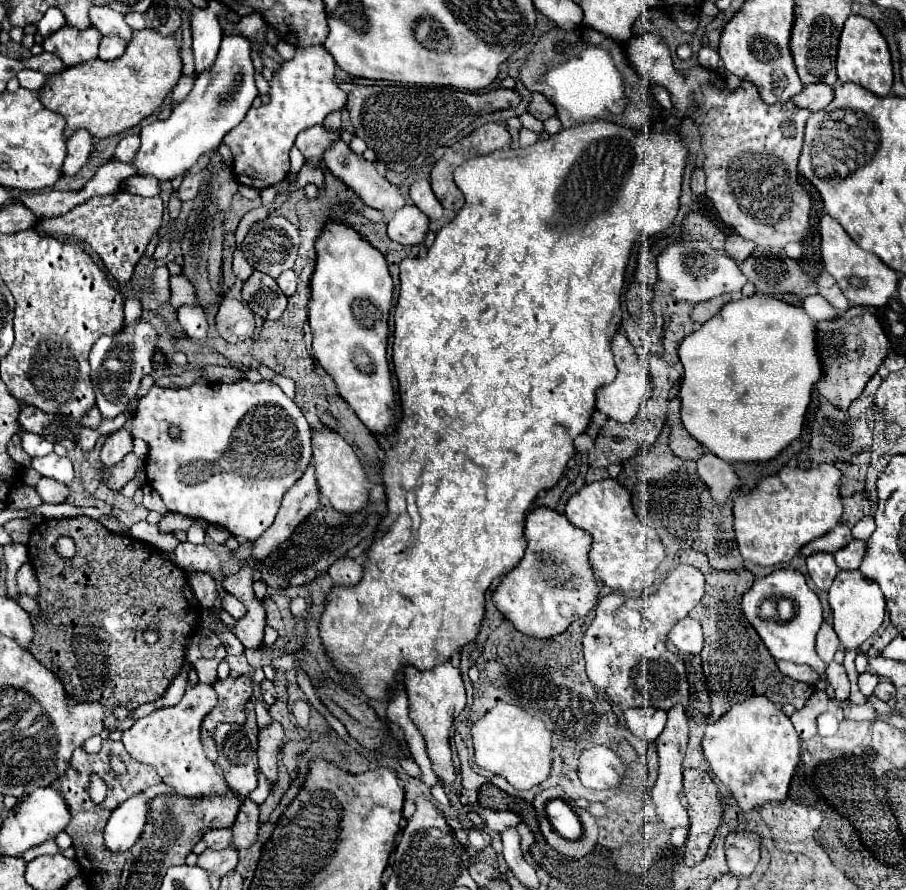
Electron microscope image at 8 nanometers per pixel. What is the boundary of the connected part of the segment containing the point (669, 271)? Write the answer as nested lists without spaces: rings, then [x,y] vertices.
[[[682,243],[666,247],[658,257],[658,277],[674,289],[672,295],[678,297],[678,301],[692,303],[702,303],[724,293],[736,297],[746,285],[746,275],[740,271],[740,267],[730,257],[726,257],[724,251],[714,251],[704,243]]]

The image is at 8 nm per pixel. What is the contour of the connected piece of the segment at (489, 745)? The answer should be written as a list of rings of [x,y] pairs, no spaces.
[[[498,703],[472,727],[472,739],[476,749],[476,765],[504,777],[516,789],[532,789],[548,779],[552,769],[552,733],[546,729],[544,721],[530,715],[528,711]]]

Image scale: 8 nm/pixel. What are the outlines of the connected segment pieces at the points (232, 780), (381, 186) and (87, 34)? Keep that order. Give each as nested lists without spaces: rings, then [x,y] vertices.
[[[222,723],[214,731],[218,745],[216,765],[222,769],[228,787],[246,797],[256,789],[258,739],[244,725]]]
[[[336,141],[330,147],[330,151],[324,153],[324,163],[326,163],[328,171],[334,177],[338,177],[342,183],[346,183],[360,197],[360,201],[364,205],[374,207],[374,209],[378,209],[382,213],[394,213],[396,209],[400,209],[404,205],[404,197],[400,195],[400,191],[396,187],[392,187],[384,177],[378,175],[374,163],[364,159],[364,157],[360,157],[360,155],[356,155],[344,141]]]
[[[64,27],[58,33],[44,39],[42,47],[48,53],[54,53],[64,61],[66,67],[80,65],[88,59],[98,57],[98,45],[102,41],[102,33],[98,29],[90,27],[86,31],[78,31],[74,27]]]

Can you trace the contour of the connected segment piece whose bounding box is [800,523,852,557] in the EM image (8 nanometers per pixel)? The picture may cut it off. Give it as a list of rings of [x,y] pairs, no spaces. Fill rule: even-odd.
[[[838,523],[834,529],[830,529],[830,533],[822,535],[820,539],[814,539],[810,541],[808,545],[802,547],[802,555],[810,555],[810,553],[816,553],[816,551],[824,551],[824,553],[834,553],[838,549],[842,549],[848,541],[850,541],[850,527],[844,525],[844,523]]]

